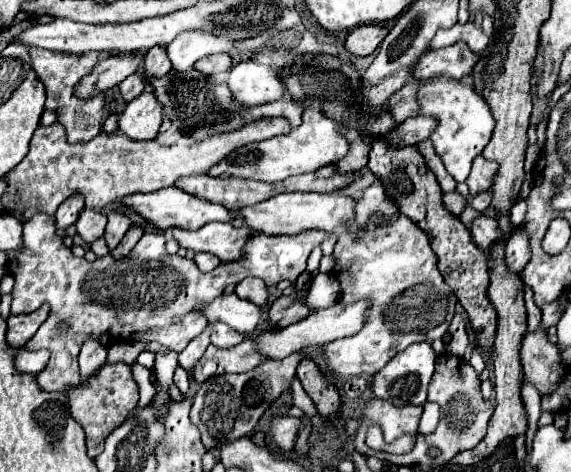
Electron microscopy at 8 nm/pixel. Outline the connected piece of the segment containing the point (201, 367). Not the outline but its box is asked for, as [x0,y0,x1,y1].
[191,338,267,384]

